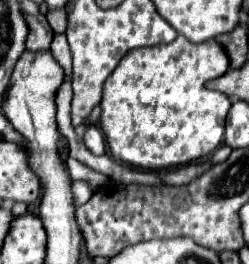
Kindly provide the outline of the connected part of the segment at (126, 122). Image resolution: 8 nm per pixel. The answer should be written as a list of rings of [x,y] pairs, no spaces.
[[[178,34],[170,44],[130,50],[106,78],[102,88],[100,130],[108,142],[112,158],[142,170],[168,170],[208,158],[224,140],[224,122],[232,104],[228,96],[204,88],[204,82],[222,76],[226,70],[228,58],[220,52],[216,40],[194,44]]]

